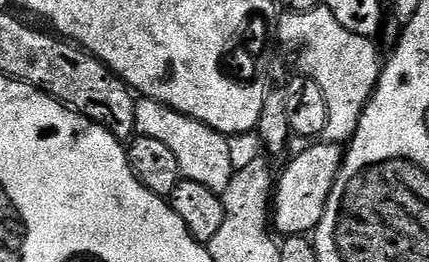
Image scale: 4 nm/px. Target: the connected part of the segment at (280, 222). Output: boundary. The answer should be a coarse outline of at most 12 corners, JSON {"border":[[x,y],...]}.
{"border":[[316,141],[278,175],[273,226],[310,235],[325,216],[342,145]]}

